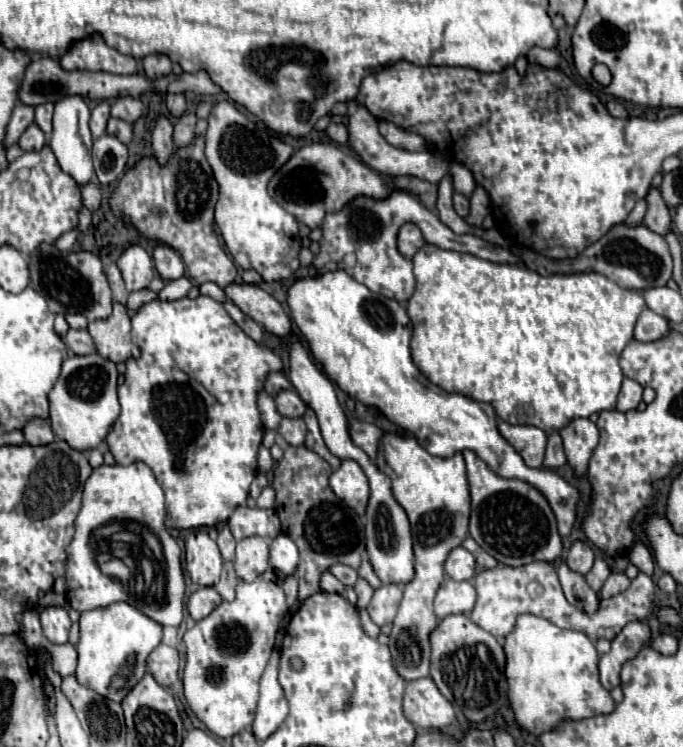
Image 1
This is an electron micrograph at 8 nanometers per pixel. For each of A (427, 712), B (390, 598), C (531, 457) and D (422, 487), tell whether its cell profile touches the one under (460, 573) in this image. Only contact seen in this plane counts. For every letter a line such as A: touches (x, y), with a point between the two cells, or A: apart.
A: apart
B: apart
C: apart
D: touches (446, 557)

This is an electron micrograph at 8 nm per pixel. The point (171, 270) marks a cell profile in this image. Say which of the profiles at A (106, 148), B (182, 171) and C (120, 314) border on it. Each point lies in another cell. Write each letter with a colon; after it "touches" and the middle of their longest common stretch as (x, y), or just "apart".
A: apart
B: touches (176, 252)
C: apart

